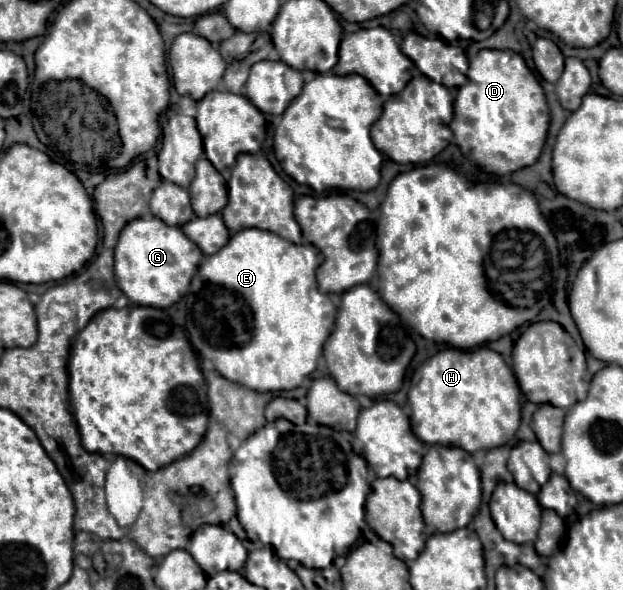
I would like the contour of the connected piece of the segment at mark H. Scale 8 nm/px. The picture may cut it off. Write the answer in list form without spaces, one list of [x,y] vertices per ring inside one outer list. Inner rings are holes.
[[[478,347],[478,349],[444,349],[424,361],[416,370],[408,391],[411,408],[411,428],[423,443],[428,445],[456,445],[468,453],[480,449],[494,449],[508,443],[520,427],[520,389],[512,369],[506,365],[500,353]]]

